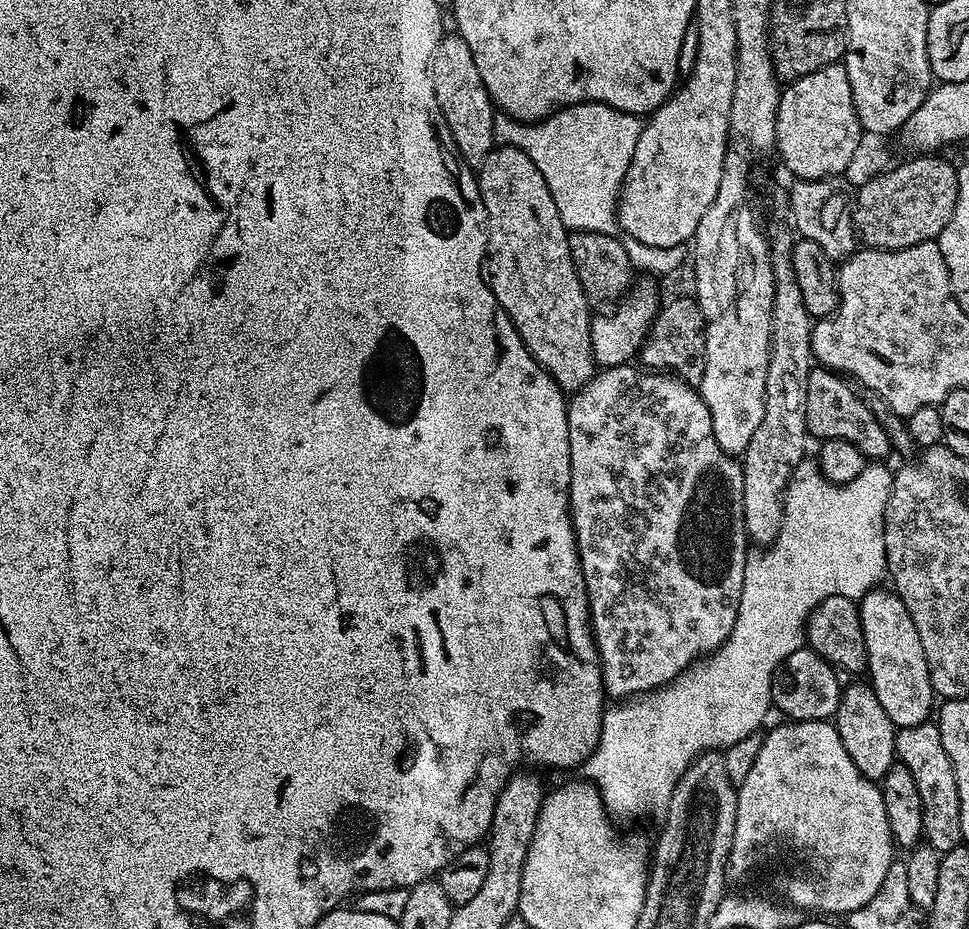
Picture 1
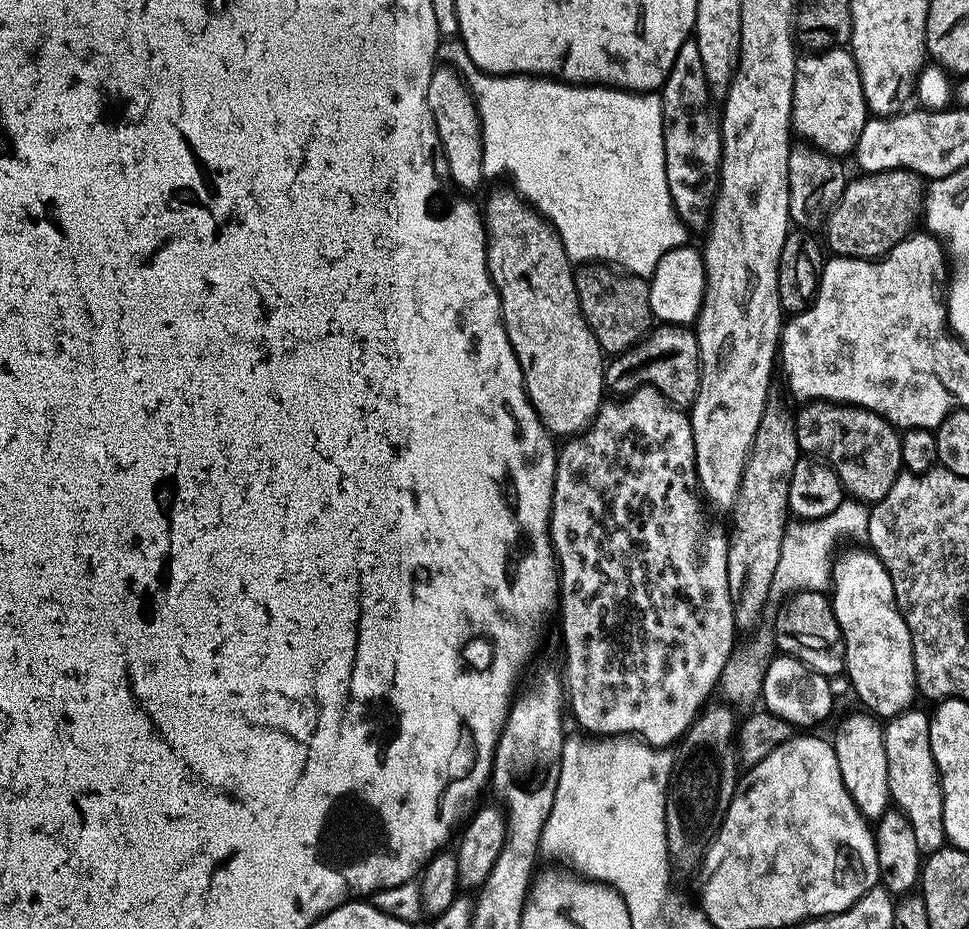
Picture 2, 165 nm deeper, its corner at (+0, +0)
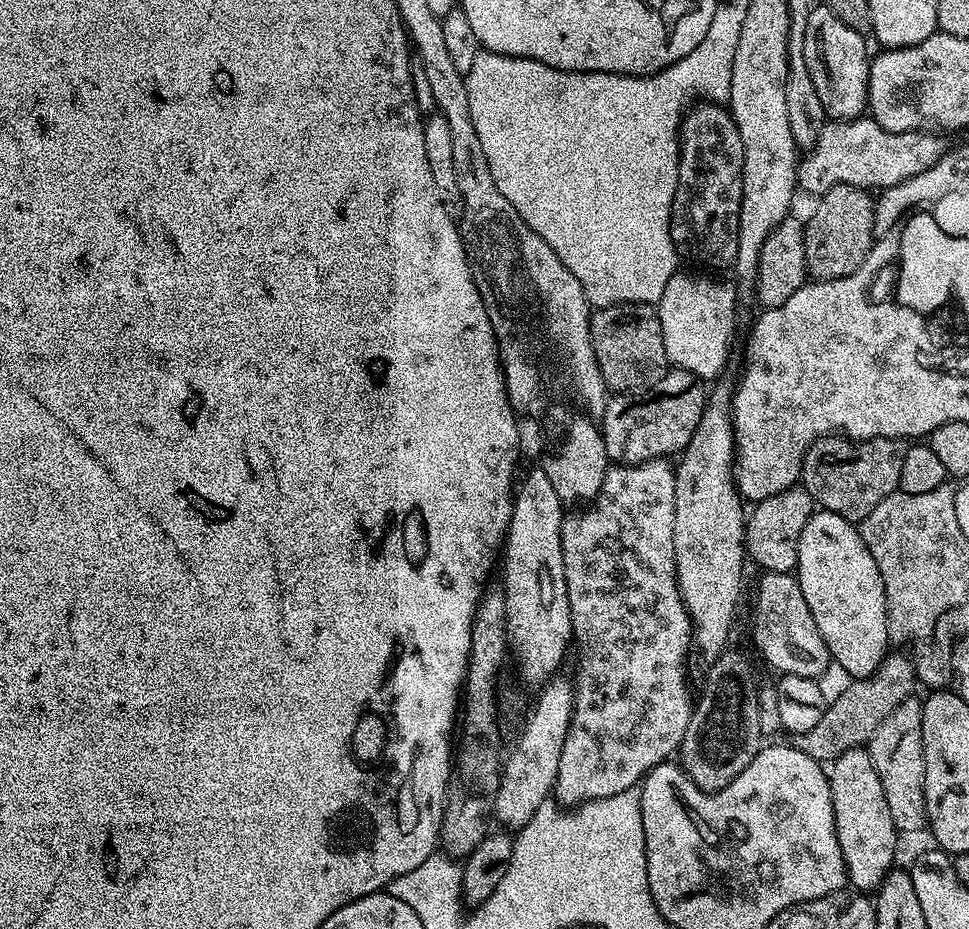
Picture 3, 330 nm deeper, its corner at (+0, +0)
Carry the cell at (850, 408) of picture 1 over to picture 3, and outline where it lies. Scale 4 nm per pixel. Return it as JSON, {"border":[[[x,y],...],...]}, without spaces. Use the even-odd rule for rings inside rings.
{"border":[[[840,434],[824,436],[814,441],[804,456],[802,487],[823,511],[859,522],[868,517],[882,498],[899,489],[902,458],[906,458],[906,444],[895,436],[879,436],[859,442]]]}

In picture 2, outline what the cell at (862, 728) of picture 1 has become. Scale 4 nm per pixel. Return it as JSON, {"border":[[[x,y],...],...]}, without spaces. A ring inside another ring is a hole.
{"border":[[[864,710],[859,711],[846,717],[837,726],[836,740],[833,739],[831,745],[838,758],[838,770],[842,770],[842,782],[846,782],[850,798],[854,798],[854,806],[858,806],[865,820],[875,822],[890,808],[884,730],[875,715]]]}

